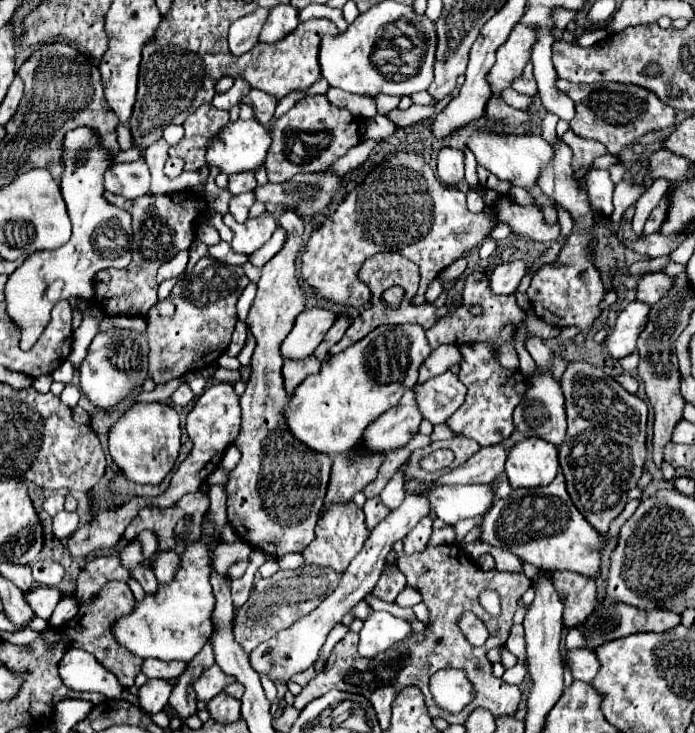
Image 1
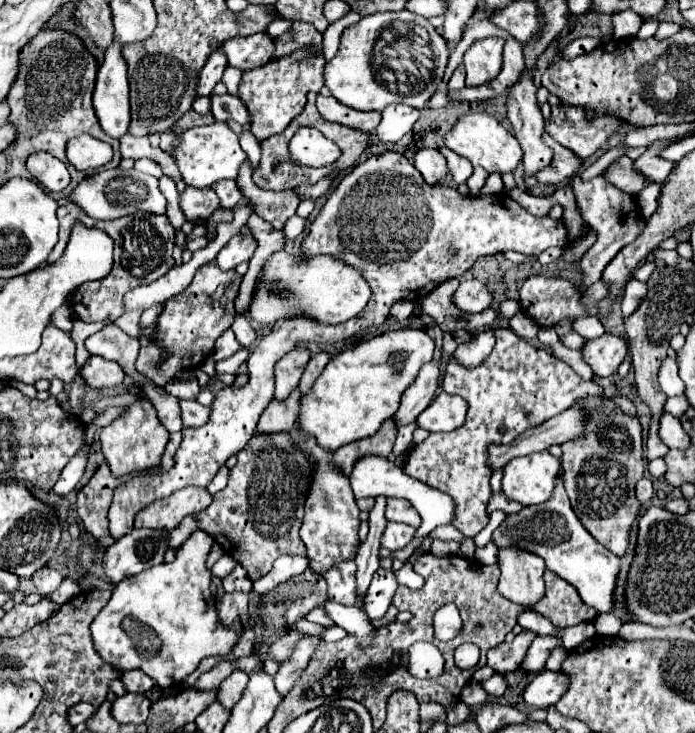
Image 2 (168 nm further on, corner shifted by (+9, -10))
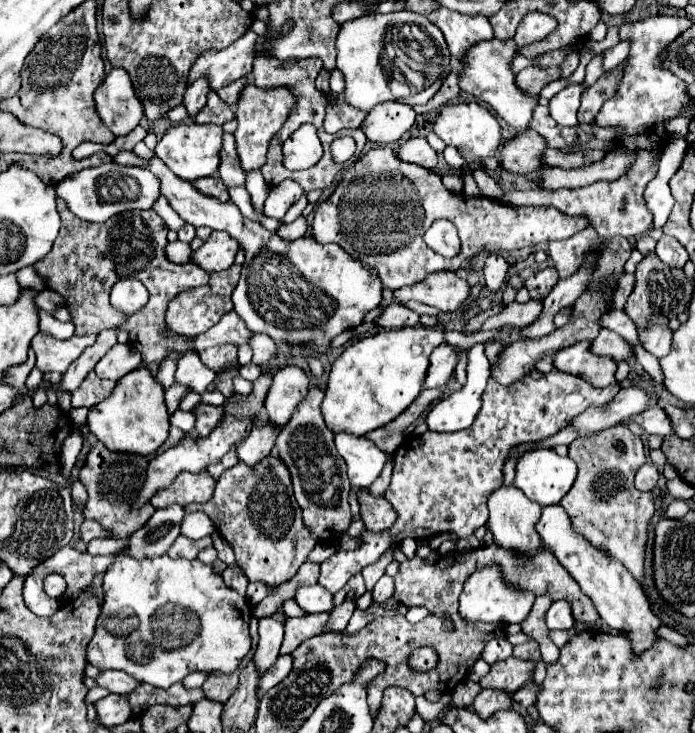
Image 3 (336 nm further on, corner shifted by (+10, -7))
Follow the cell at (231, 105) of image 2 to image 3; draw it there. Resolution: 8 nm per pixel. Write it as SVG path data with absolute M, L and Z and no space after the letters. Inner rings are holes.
M208 93L208 103L204 105L204 109L194 117L196 123L216 123L216 125L224 125L228 121L234 119L232 109L214 93Z

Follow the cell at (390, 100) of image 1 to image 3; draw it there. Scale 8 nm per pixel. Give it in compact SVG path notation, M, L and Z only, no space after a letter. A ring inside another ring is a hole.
M332 95L328 101L328 111L324 119L324 129L328 133L336 133L344 127L360 127L368 113L360 109L352 109L350 103L346 103L344 95Z

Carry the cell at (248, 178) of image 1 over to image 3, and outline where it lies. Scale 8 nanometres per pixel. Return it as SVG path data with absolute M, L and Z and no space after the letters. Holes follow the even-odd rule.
M204 177L204 179L196 179L194 181L194 187L198 191L202 191L204 195L212 195L220 201L228 201L230 195L228 195L228 187L218 179L218 177Z

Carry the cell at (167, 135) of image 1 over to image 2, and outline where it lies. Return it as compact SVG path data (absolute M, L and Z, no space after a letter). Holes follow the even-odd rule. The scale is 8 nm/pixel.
M215 122L209 126L197 126L197 128L183 132L181 136L173 134L171 130L163 132L160 135L159 148L175 158L183 182L195 188L207 188L223 178L237 178L239 166L247 158L247 154L239 146L239 138L223 122Z

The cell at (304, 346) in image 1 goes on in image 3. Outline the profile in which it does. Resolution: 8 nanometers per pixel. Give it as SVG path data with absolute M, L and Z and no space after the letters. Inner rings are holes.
M284 365L274 373L272 387L264 401L268 419L276 425L286 425L296 405L304 399L310 387L310 377L302 367Z

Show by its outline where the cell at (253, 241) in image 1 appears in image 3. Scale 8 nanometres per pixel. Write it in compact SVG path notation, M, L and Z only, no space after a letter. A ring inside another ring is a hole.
M214 231L210 239L192 253L192 263L196 263L206 273L224 271L234 263L236 253L240 251L240 243L232 239L224 231Z

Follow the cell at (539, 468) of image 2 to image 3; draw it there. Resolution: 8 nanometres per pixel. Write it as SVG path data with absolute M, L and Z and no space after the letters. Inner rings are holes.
M536 449L522 453L516 463L516 479L514 485L532 501L538 505L556 505L560 499L570 491L572 483L576 479L576 463L570 457L556 455L554 449Z

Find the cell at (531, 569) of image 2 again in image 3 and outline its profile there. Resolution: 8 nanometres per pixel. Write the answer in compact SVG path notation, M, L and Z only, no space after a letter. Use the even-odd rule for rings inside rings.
M514 485L510 487L500 487L492 493L492 497L488 499L488 509L490 509L490 517L488 517L488 529L494 535L494 543L506 551L512 551L514 555L522 557L522 559L532 559L532 555L536 555L540 551L540 537L534 529L536 521L542 515L542 507L534 501L530 501L522 491L518 491Z

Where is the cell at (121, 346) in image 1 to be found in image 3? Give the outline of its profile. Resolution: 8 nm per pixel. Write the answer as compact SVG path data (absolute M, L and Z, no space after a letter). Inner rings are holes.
M116 343L106 355L104 359L100 359L100 363L96 363L94 371L98 377L102 379L110 379L110 381L118 381L122 379L126 373L134 371L140 365L140 353L136 349L132 349L130 345L120 345Z

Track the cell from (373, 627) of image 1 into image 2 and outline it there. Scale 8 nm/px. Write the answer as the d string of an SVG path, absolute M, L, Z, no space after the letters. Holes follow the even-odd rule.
M327 598L321 608L327 612L327 616L341 628L345 628L349 634L357 636L361 646L369 646L375 638L375 628L371 626L367 614L361 608L355 606L341 606L337 602L333 602L331 598Z

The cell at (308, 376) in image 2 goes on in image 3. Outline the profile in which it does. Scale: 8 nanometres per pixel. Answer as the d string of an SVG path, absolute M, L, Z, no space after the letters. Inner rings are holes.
M312 385L308 389L304 403L296 407L296 415L292 415L288 425L284 425L284 429L280 431L276 439L276 449L280 459L286 463L286 467L292 473L294 495L298 505L302 507L304 525L322 543L334 543L352 525L352 511L348 505L350 483L346 477L346 463L338 455L334 445L334 433L324 425L320 413L322 397L324 393L320 391L318 385Z

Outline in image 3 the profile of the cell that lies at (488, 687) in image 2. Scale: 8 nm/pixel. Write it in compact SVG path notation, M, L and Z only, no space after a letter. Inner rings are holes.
M464 679L454 691L452 691L452 701L460 707L468 707L474 699L476 699L476 695L482 691L482 687L478 685L478 683L474 683L474 681L470 681L470 679Z

